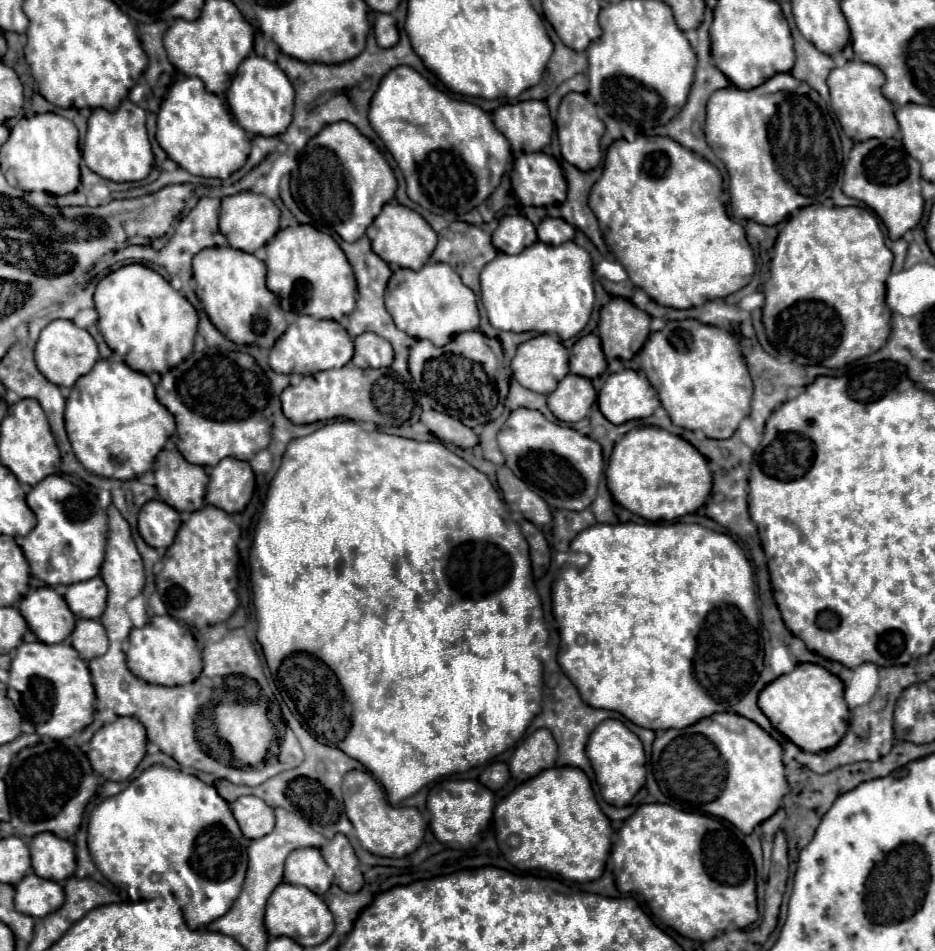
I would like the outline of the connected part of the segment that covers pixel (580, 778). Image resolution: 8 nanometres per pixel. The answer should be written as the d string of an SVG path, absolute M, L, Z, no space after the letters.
M570 766L548 768L542 770L538 776L526 780L494 808L494 828L502 854L510 864L522 870L540 868L554 872L572 882L590 882L600 878L604 872L604 862L610 852L612 826L596 802L588 776L580 768L570 768Z

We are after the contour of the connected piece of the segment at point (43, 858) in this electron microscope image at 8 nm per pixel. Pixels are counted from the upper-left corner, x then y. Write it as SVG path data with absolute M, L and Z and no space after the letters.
M52 832L36 834L30 840L32 868L40 878L64 882L74 874L76 856L74 846L68 840L54 836Z

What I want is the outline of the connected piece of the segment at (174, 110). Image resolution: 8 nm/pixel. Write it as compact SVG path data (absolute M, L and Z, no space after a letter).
M182 78L170 86L158 112L156 140L160 148L168 154L168 158L172 158L178 166L182 166L194 176L204 176L204 178L222 178L222 180L228 178L246 164L246 158L250 154L250 136L232 118L226 100L208 92L200 78Z

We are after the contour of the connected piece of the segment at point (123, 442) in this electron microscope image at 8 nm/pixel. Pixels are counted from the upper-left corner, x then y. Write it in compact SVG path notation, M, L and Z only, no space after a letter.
M98 360L88 374L78 378L66 400L66 432L72 450L88 472L104 478L132 480L148 472L174 428L172 414L156 400L148 376L124 362Z

